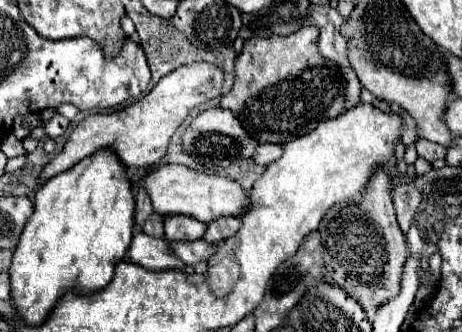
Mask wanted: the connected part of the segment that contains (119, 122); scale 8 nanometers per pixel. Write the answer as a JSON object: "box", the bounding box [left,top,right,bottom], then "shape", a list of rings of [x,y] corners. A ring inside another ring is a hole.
{"box":[41,62,223,182],"shape":[[[193,62],[189,66],[179,66],[169,76],[161,78],[147,96],[123,108],[121,112],[83,118],[77,124],[77,128],[71,132],[63,150],[45,166],[41,174],[41,182],[57,176],[59,172],[65,172],[67,168],[75,166],[79,160],[91,156],[93,152],[105,146],[113,146],[117,156],[127,168],[133,168],[133,166],[147,168],[151,164],[159,164],[167,152],[173,132],[183,124],[189,112],[201,106],[203,102],[215,96],[221,96],[221,88],[223,88],[223,70],[217,64]]]}

